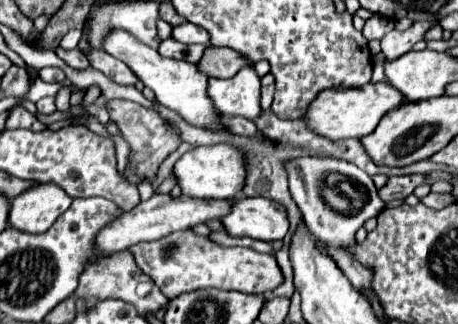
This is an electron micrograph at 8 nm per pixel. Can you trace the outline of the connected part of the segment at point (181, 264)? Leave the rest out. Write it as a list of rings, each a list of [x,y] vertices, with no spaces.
[[[176,231],[158,241],[138,243],[132,245],[130,251],[134,253],[138,267],[152,277],[168,299],[208,287],[248,295],[270,295],[278,285],[284,283],[284,273],[274,255],[258,253],[248,247],[220,247],[206,237],[194,235],[192,231]]]

